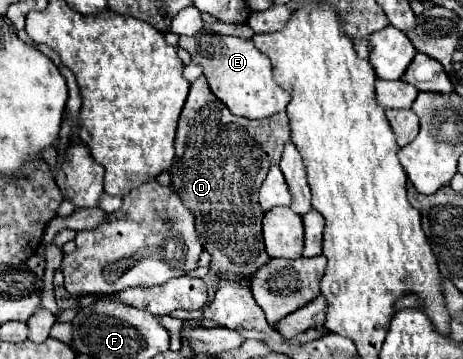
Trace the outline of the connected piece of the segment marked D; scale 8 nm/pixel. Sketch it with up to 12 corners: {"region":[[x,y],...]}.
{"region":[[201,74],[171,188],[211,270],[269,260],[257,192],[289,140],[285,112],[229,112]]}

